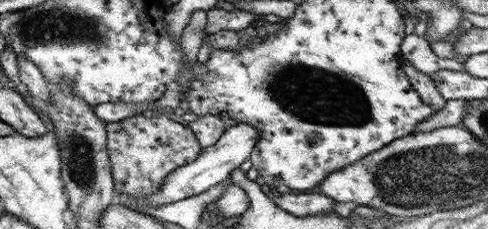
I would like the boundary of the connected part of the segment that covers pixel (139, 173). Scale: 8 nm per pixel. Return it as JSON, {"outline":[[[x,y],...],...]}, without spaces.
{"outline":[[[158,112],[153,118],[136,115],[120,122],[111,122],[107,124],[107,132],[108,155],[112,163],[112,177],[115,179],[116,190],[129,197],[151,197],[159,191],[159,187],[164,186],[169,174],[176,168],[195,161],[203,149],[195,134],[189,128],[185,128],[181,120],[168,118],[163,112]]]}

